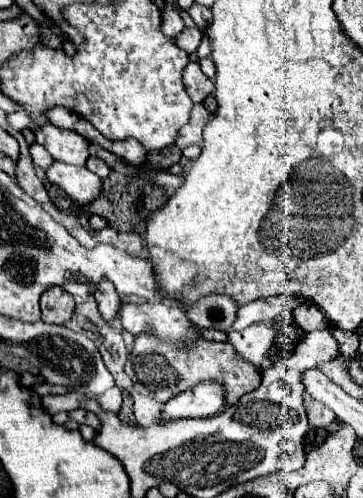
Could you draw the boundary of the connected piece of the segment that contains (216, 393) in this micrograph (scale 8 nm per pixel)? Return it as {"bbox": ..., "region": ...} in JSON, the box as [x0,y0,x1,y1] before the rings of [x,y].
{"bbox":[163,382,225,418],"region":[[[199,382],[191,390],[177,394],[165,404],[163,418],[207,418],[221,412],[225,406],[225,390],[219,382]]]}

